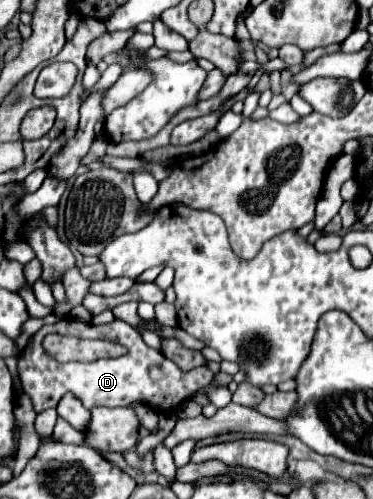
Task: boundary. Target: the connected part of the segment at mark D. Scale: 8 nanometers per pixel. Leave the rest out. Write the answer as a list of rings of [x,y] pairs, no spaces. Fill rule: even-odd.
[[[69,316],[57,324],[45,324],[33,336],[31,346],[27,346],[19,354],[17,366],[19,366],[19,374],[23,380],[23,390],[33,398],[35,412],[55,408],[59,398],[65,392],[73,392],[83,402],[85,408],[95,408],[95,406],[117,408],[117,406],[131,406],[135,402],[141,402],[155,412],[157,410],[177,412],[183,402],[187,402],[201,388],[209,386],[213,380],[213,372],[205,366],[193,368],[187,372],[177,368],[177,364],[171,362],[169,358],[165,358],[159,350],[149,348],[143,342],[143,338],[135,326],[131,326],[129,322],[119,320],[119,318],[109,324],[101,324],[101,326],[81,324]],[[47,334],[69,334],[75,338],[109,340],[109,342],[117,342],[117,344],[125,346],[127,352],[119,358],[101,358],[101,360],[93,360],[93,362],[57,362],[43,348],[43,338]]]

